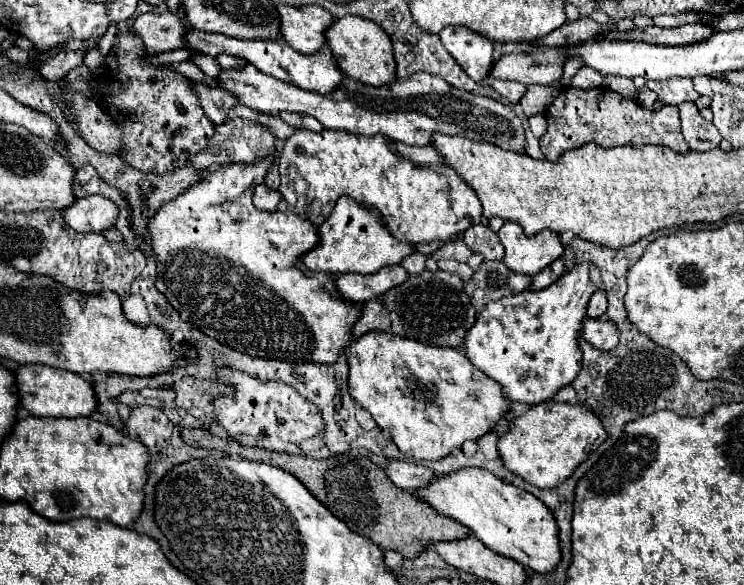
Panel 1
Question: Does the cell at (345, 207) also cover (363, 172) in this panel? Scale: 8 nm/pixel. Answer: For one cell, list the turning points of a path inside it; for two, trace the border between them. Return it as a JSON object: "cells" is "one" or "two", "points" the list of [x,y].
{"cells":"two","points":[[323,223],[333,211],[336,201],[343,196],[353,198],[353,200],[356,200],[356,203],[369,210],[375,210]]}

